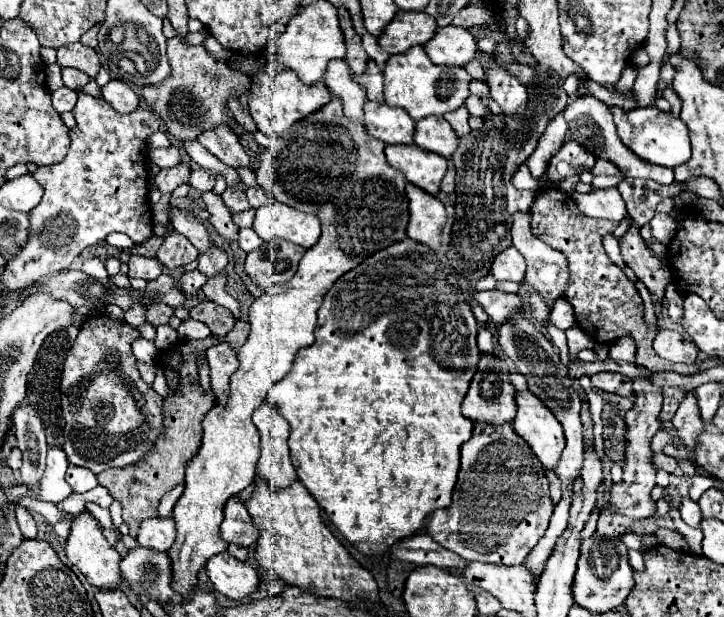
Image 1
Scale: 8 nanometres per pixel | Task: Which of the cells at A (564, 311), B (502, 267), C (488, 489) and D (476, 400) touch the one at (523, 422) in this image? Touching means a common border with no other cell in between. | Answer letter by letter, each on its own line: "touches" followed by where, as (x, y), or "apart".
A: apart
B: apart
C: touches (529, 447)
D: touches (515, 406)

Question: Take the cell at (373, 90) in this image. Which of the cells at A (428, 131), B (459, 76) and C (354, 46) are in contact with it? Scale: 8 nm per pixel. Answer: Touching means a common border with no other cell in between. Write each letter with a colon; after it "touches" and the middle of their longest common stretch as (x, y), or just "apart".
A: apart
B: touches (383, 86)
C: touches (364, 70)

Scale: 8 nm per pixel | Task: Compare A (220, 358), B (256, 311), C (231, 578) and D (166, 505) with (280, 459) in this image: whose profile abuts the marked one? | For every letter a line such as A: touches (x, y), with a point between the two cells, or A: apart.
A: apart
B: touches (259, 434)
C: apart
D: apart

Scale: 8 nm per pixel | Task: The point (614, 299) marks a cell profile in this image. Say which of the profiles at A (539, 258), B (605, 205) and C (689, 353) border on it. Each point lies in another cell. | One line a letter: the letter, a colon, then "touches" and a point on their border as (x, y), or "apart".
A: touches (551, 248)
B: touches (590, 216)
C: touches (666, 358)

